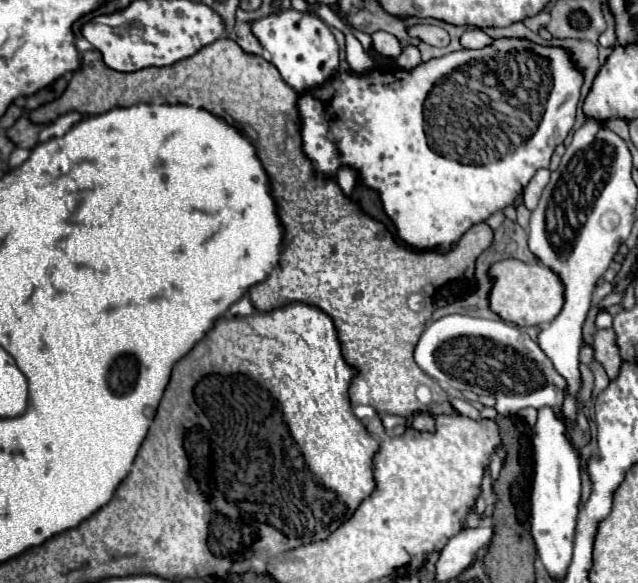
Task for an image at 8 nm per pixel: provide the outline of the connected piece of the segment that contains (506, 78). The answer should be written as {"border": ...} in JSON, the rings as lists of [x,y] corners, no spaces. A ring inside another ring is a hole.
{"border":[[[515,38],[495,40],[491,46],[481,48],[481,50],[451,52],[443,58],[433,58],[429,62],[423,62],[409,72],[407,70],[371,70],[365,76],[355,74],[355,72],[341,72],[335,78],[331,78],[325,86],[321,86],[317,90],[301,92],[301,96],[299,96],[297,108],[301,114],[301,122],[303,122],[303,130],[301,130],[303,150],[305,150],[307,158],[311,158],[315,162],[317,172],[321,172],[325,176],[335,176],[337,168],[343,164],[349,164],[355,170],[359,170],[365,186],[375,188],[381,194],[383,208],[385,208],[387,216],[395,222],[397,234],[407,246],[417,248],[417,250],[431,250],[431,248],[447,250],[473,224],[479,224],[479,222],[487,220],[493,212],[503,210],[505,206],[513,204],[515,198],[521,196],[521,192],[525,190],[525,186],[529,184],[529,180],[533,178],[533,174],[539,168],[549,168],[549,160],[551,160],[555,146],[563,144],[569,130],[573,128],[581,84],[583,84],[583,72],[571,64],[571,58],[563,48],[547,48],[547,46],[533,44],[529,40],[515,40]]]}

